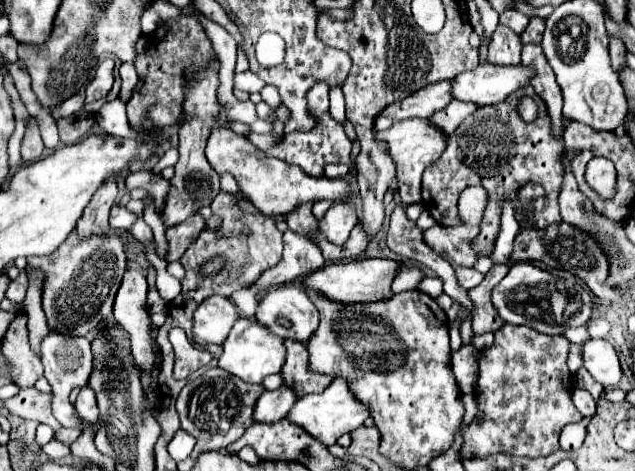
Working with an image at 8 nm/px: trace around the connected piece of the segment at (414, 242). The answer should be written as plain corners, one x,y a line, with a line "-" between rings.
396,207
392,211
390,229
388,229
388,247
394,253
398,253
410,261
418,261
424,267
428,267
430,271
434,271
444,283
444,293
448,293
454,301
464,305
464,309
468,309
468,315
472,317
472,313
474,313
472,299
468,297
468,291
458,285
452,265
448,261
440,259
428,245
424,245
422,229
418,229
416,223
406,217
402,207

